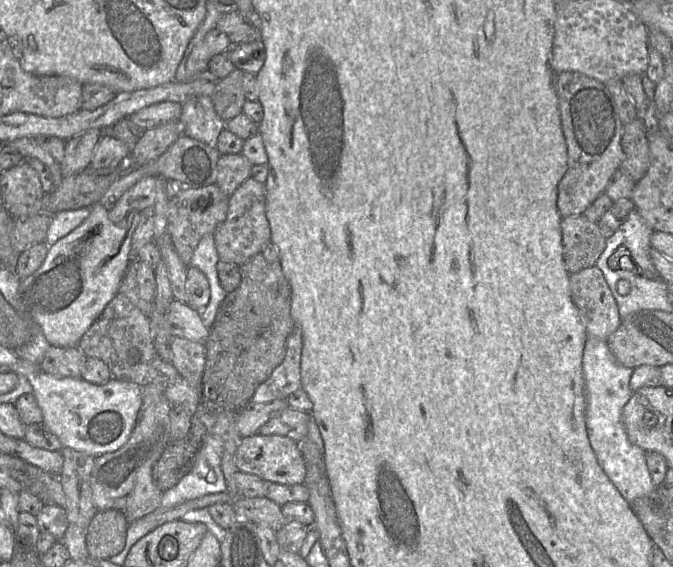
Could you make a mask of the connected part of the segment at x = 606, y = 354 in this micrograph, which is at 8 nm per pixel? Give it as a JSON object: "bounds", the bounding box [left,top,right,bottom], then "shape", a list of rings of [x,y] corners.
{"bounds":[583,337,657,507],"shape":[[[587,337],[583,352],[583,375],[586,395],[585,420],[589,441],[600,466],[631,507],[636,499],[653,493],[657,488],[652,482],[647,467],[646,452],[629,441],[622,421],[622,410],[633,394],[630,388],[632,373],[632,368],[625,367],[616,361],[606,341]]]}

